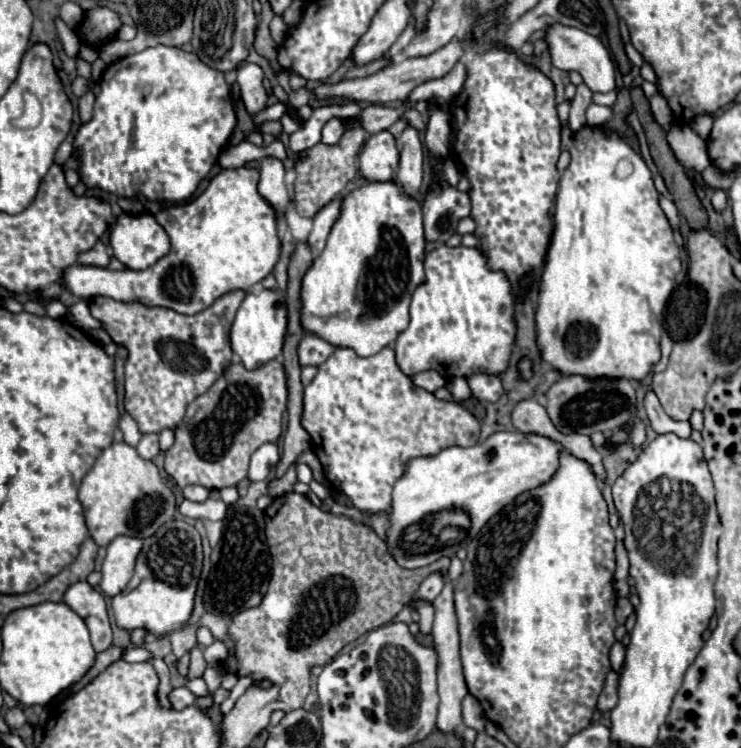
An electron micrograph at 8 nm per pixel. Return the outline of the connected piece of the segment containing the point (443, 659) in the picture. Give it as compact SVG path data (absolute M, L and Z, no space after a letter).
M447 582L443 592L433 600L435 606L435 622L433 622L433 644L439 654L437 662L437 684L439 684L439 716L437 716L437 728L441 732L457 732L457 728L463 724L461 718L461 700L467 694L467 684L461 670L461 658L459 658L459 632L457 632L457 616L453 608L453 584Z

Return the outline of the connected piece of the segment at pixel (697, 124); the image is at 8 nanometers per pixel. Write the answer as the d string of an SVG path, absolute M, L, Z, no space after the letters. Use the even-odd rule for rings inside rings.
M699 116L693 120L693 132L701 138L707 138L711 132L711 124L713 124L713 116Z

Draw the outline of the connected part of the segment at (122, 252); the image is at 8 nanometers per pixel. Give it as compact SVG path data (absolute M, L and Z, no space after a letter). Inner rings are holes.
M143 212L143 214L121 214L117 220L115 220L115 226L111 228L111 236L109 236L109 244L113 248L113 256L123 262L127 268L131 270L145 270L149 266L153 266L159 258L163 258L169 248L171 248L171 242L169 242L169 236L167 232L163 230L163 226L155 220L153 214L149 212Z

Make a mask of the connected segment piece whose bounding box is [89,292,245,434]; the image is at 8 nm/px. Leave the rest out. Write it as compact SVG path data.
M231 292L221 296L213 306L207 310L185 316L177 314L169 308L145 308L137 302L117 302L113 298L95 296L89 300L91 316L103 324L103 330L111 336L111 340L123 348L127 348L127 362L125 362L125 410L127 414L139 424L143 434L155 432L159 434L163 428L175 428L183 416L185 408L201 394L205 394L211 384L223 374L225 366L231 364L231 346L229 346L229 330L235 320L235 312L243 300L245 292Z

